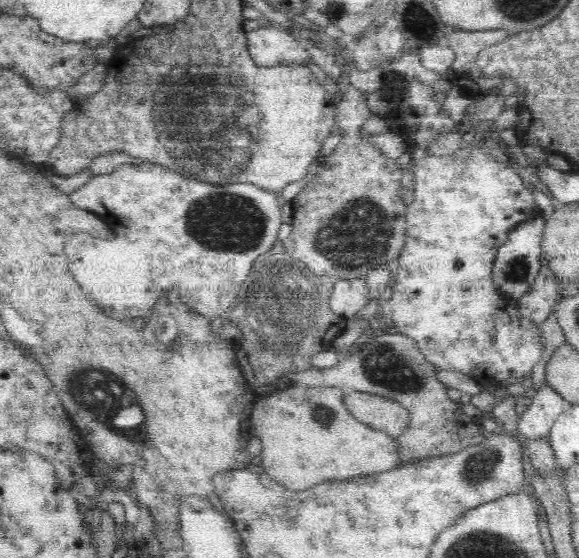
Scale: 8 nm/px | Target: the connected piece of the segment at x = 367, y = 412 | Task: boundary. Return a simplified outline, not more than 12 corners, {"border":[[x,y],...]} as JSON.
{"border":[[348,391],[358,421],[397,438],[411,415],[398,402]]}

